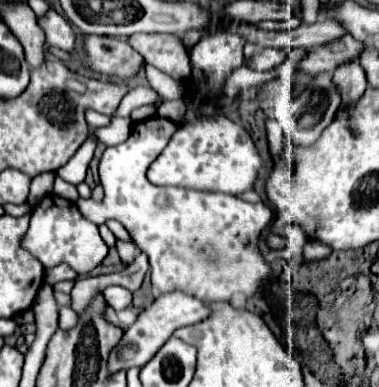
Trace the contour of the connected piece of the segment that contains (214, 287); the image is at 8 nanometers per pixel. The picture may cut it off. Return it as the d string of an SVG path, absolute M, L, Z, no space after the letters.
M160 116L136 122L128 140L106 148L102 154L98 172L104 198L100 202L92 198L78 200L76 206L98 226L116 220L130 232L136 246L150 258L155 293L190 290L193 296L208 302L230 302L234 294L252 298L260 284L272 274L258 246L262 232L272 222L272 210L264 202L252 204L232 194L150 184L146 170L168 144L176 128L176 122Z

